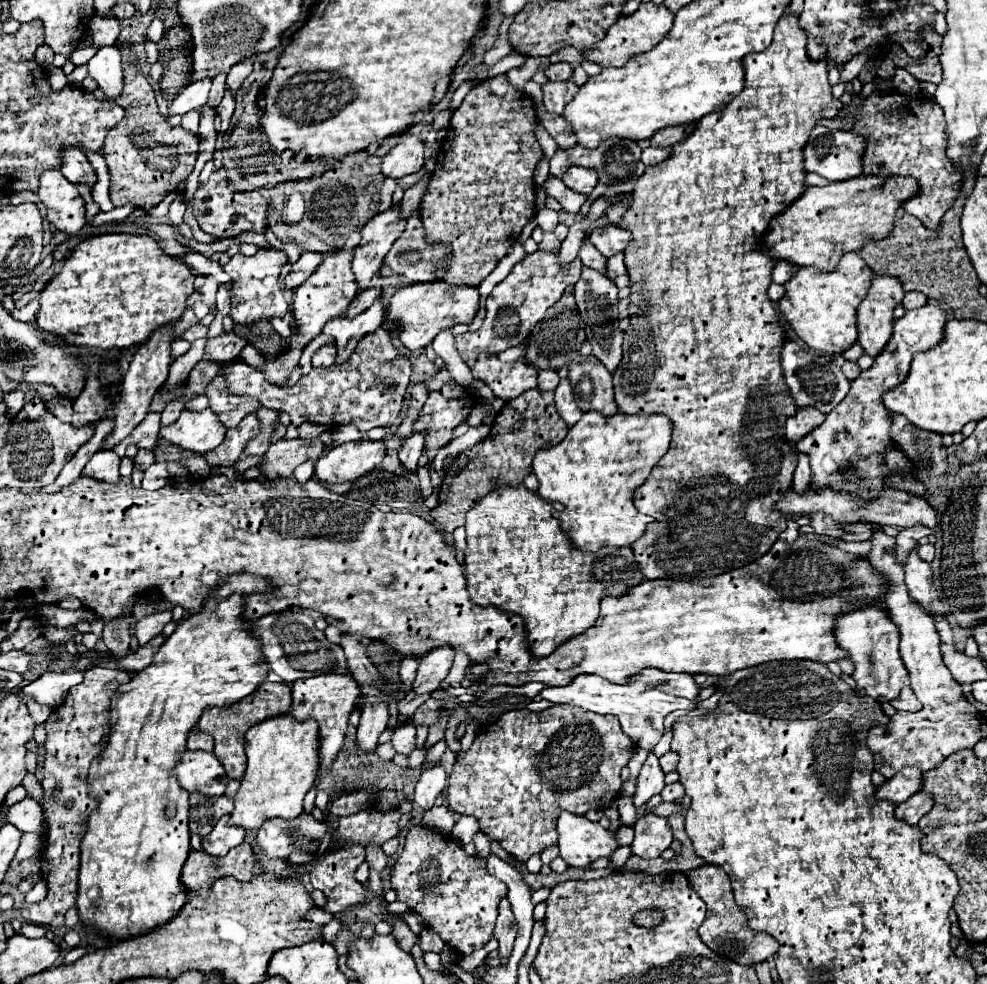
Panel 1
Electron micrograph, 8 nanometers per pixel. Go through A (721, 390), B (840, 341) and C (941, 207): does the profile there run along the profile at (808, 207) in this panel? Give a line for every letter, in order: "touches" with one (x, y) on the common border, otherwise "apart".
A: touches (771, 221)
B: touches (831, 269)
C: touches (899, 175)

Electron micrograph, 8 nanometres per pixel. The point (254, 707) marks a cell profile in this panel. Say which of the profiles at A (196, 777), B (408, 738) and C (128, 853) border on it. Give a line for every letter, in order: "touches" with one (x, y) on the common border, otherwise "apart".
A: touches (221, 764)
B: apart
C: touches (230, 704)

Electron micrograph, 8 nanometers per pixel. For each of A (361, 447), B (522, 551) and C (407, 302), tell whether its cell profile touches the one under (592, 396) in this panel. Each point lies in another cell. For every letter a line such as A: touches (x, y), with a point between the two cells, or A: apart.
A: apart
B: apart
C: apart

